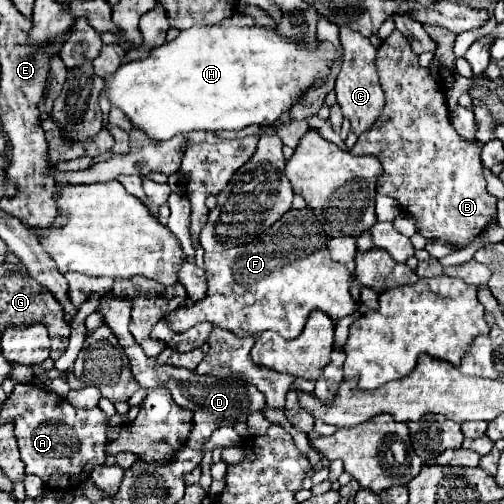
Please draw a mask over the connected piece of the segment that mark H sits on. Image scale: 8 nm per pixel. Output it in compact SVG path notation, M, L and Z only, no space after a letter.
M194 26L182 30L176 40L150 50L148 58L120 64L114 74L104 78L106 98L112 106L122 110L136 130L142 130L150 140L170 140L174 134L188 134L198 130L222 132L242 130L250 124L272 124L292 106L298 92L308 90L318 76L328 74L330 62L336 60L332 44L308 50L284 40L276 30L266 28L224 28L224 26Z

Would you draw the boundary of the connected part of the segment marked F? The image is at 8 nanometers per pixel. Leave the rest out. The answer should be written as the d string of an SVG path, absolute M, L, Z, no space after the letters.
M308 206L302 210L292 208L278 222L274 222L258 240L250 244L242 244L238 248L230 248L226 252L208 254L204 264L204 268L210 272L208 294L202 300L198 300L192 308L178 308L166 314L166 320L176 332L184 332L208 320L216 326L234 332L236 336L256 336L264 330L276 330L286 340L300 336L308 316L314 310L322 310L334 322L338 322L340 318L358 312L358 302L350 294L352 272L348 270L346 264L340 264L330 258L328 240L330 236L324 232L322 224L318 224L312 208Z

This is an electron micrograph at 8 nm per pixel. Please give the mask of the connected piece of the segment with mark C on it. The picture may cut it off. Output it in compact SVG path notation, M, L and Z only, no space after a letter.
M340 26L340 42L344 48L344 58L342 58L342 70L336 78L336 98L344 118L350 120L352 130L356 134L362 134L374 124L374 120L384 108L384 92L376 68L376 46L366 36L362 36L356 30L350 30L348 26Z

